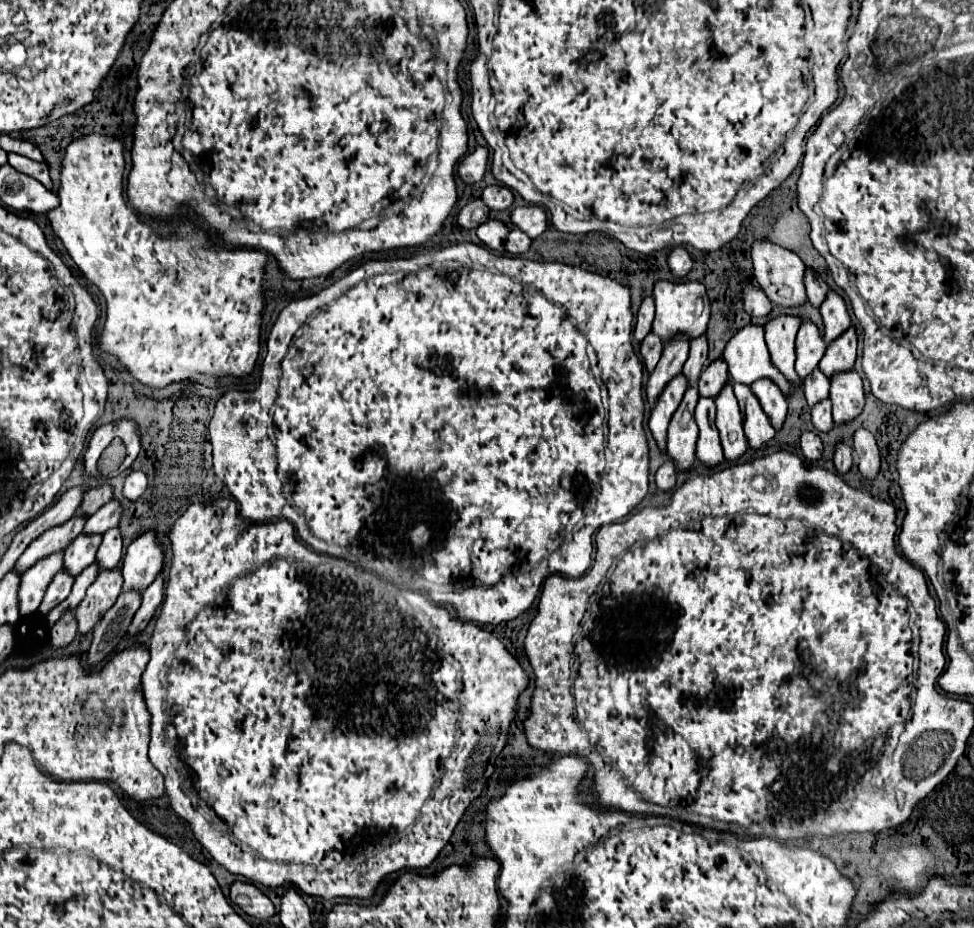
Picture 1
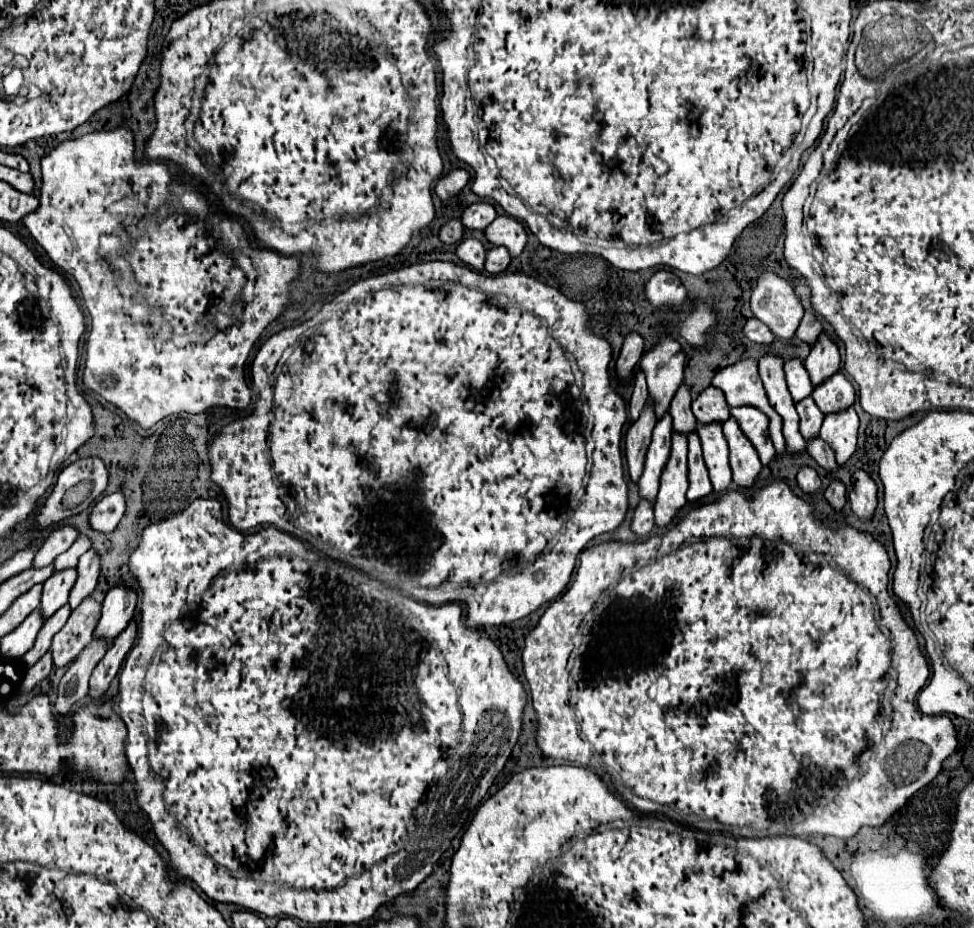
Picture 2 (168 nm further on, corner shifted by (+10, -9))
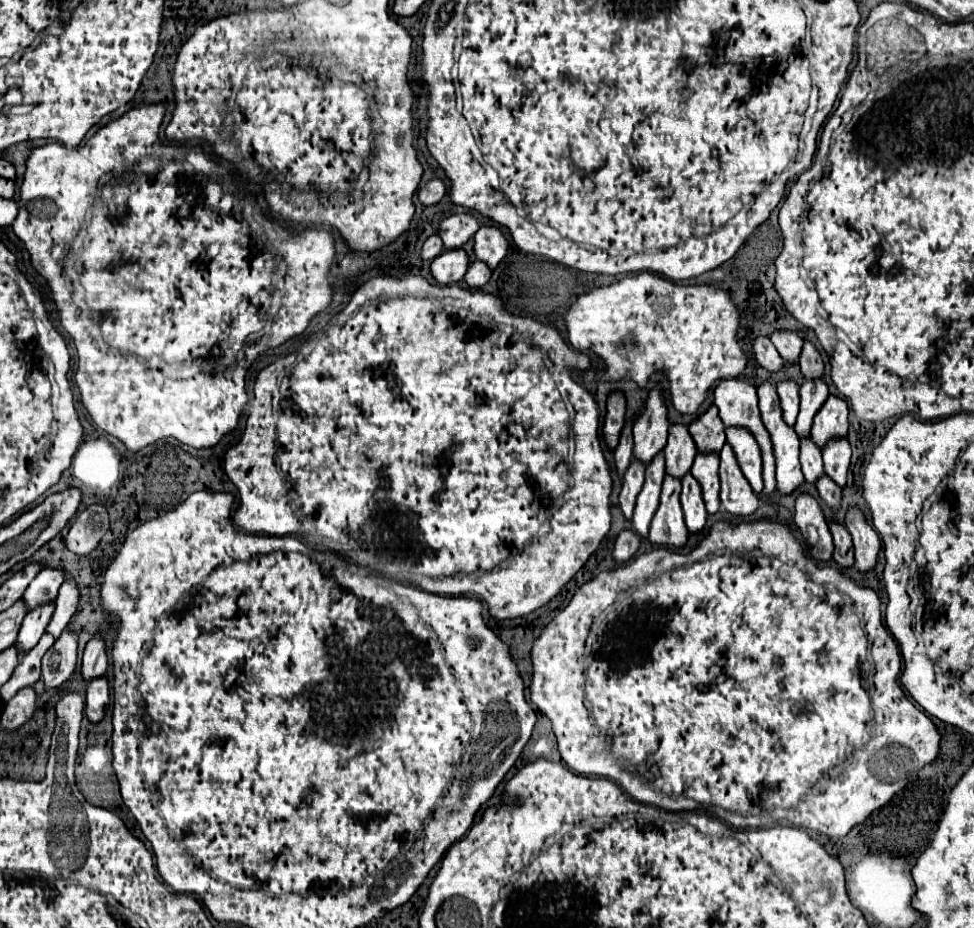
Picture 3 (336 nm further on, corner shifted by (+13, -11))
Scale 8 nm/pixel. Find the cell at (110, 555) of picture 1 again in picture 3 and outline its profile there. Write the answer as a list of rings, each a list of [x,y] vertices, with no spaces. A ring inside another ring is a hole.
[[[66,579],[60,587],[60,593],[56,597],[56,611],[52,615],[50,625],[46,627],[48,633],[52,633],[54,637],[58,637],[66,625],[70,623],[72,615],[78,609],[78,601],[80,601],[80,591],[78,591],[78,583],[74,579]]]

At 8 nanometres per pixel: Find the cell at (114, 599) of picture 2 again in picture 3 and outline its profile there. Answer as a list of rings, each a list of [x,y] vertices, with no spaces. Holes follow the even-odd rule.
[[[98,631],[84,649],[82,657],[82,675],[86,681],[104,675],[108,669],[108,653],[106,653],[106,637],[102,631]]]

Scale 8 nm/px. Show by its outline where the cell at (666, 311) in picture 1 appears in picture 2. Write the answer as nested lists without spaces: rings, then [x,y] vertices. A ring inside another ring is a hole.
[[[661,337],[657,345],[647,355],[643,355],[639,365],[647,379],[649,401],[653,405],[655,417],[661,419],[661,415],[669,411],[673,395],[683,383],[685,353],[675,339]]]

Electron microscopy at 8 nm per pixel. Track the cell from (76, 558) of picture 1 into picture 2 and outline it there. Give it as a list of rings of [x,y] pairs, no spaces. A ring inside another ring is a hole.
[[[63,569],[51,579],[43,583],[43,595],[41,595],[41,617],[49,619],[57,609],[67,605],[69,591],[75,581],[75,569]]]

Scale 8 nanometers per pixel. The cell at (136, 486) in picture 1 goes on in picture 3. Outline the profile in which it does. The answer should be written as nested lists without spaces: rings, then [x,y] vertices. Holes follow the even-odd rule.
[[[100,503],[86,507],[70,527],[66,537],[66,547],[78,555],[88,555],[98,547],[104,533],[110,529],[108,509]]]

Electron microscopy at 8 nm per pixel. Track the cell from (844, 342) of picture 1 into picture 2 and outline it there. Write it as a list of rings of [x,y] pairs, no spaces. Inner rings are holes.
[[[837,371],[825,383],[821,383],[813,391],[811,397],[813,397],[813,401],[817,403],[817,407],[821,409],[823,415],[831,415],[831,413],[843,411],[845,407],[851,407],[855,403],[853,385],[849,383],[849,379],[841,371]]]

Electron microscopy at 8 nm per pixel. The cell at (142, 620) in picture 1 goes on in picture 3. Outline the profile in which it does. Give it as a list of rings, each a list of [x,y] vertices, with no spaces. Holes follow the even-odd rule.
[[[94,677],[90,679],[86,687],[86,715],[92,723],[100,721],[104,717],[104,711],[110,703],[110,687],[108,687],[108,677]]]

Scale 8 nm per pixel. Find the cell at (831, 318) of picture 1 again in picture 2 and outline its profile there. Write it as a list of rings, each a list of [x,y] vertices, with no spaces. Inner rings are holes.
[[[823,333],[819,337],[819,341],[813,345],[809,357],[805,359],[805,369],[809,371],[811,377],[811,385],[813,389],[819,387],[825,379],[829,379],[831,375],[835,375],[839,371],[841,365],[841,357],[839,357],[839,349],[837,345]]]

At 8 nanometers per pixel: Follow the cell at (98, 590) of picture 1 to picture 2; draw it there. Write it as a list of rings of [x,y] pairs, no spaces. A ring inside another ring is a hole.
[[[87,597],[75,611],[71,611],[65,627],[53,637],[51,655],[55,667],[67,667],[91,643],[93,629],[101,617],[101,605]]]

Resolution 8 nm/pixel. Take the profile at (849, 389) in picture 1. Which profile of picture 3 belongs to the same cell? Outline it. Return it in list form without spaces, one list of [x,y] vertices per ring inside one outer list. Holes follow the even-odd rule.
[[[834,437],[822,447],[822,459],[824,459],[824,473],[832,477],[840,487],[846,485],[846,473],[850,467],[852,449],[848,443],[848,437]]]

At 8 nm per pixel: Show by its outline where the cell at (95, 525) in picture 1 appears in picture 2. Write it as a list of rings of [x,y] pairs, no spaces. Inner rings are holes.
[[[79,535],[77,537],[77,541],[65,551],[65,553],[61,553],[55,561],[53,561],[53,575],[55,573],[59,573],[61,569],[69,569],[69,567],[75,567],[77,565],[77,561],[79,561],[79,557],[87,551],[91,547],[91,541],[89,541],[89,537],[85,537],[85,535]]]

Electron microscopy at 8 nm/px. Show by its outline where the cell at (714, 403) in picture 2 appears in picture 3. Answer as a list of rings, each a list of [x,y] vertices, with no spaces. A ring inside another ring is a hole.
[[[710,405],[710,409],[702,413],[698,419],[694,419],[688,429],[698,451],[706,451],[706,453],[720,451],[726,441],[724,425],[722,425],[722,419],[718,417],[716,405]]]

